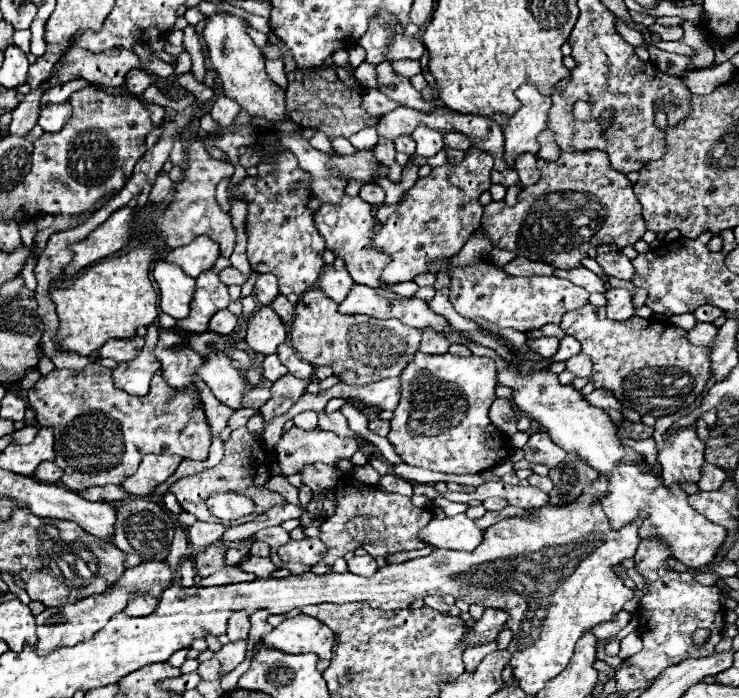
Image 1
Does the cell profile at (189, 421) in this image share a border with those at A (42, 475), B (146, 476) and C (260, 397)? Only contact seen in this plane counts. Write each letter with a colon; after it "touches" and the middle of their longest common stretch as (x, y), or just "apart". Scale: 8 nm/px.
A: touches (60, 469)
B: touches (152, 453)
C: apart

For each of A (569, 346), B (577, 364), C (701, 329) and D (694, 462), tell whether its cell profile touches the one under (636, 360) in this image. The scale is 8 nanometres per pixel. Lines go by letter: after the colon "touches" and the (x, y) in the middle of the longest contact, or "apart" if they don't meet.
A: touches (576, 339)
B: touches (591, 362)
C: touches (693, 343)
D: touches (666, 415)

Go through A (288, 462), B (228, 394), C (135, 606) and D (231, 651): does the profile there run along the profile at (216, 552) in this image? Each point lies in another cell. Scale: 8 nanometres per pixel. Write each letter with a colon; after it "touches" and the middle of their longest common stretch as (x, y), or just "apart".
A: apart
B: apart
C: apart
D: apart

